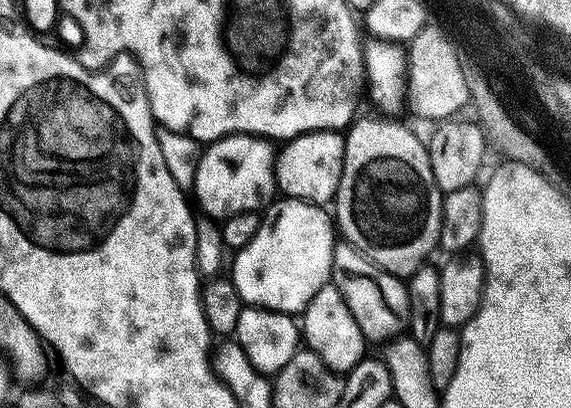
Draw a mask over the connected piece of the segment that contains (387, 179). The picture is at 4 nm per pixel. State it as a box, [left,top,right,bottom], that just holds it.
[334,116,444,278]

